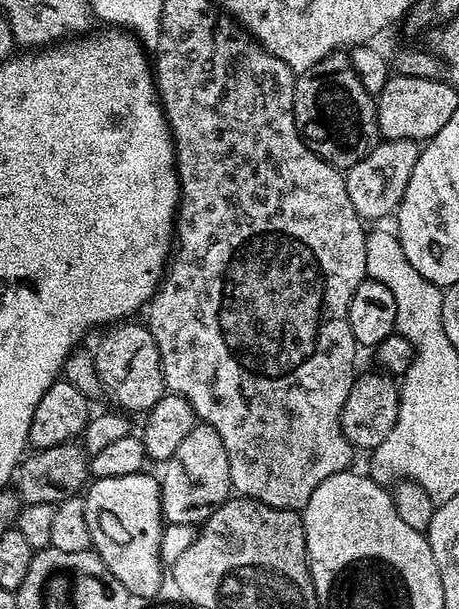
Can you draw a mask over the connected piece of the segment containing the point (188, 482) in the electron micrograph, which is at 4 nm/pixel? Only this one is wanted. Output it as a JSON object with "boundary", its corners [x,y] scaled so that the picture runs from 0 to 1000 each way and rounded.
{"boundary":[[[427,695],[355,768],[349,823],[357,828],[364,859],[434,864],[462,849],[473,831],[492,826],[508,813],[501,752],[492,745],[492,732],[484,727],[475,706],[466,706],[466,700],[455,696]]]}

